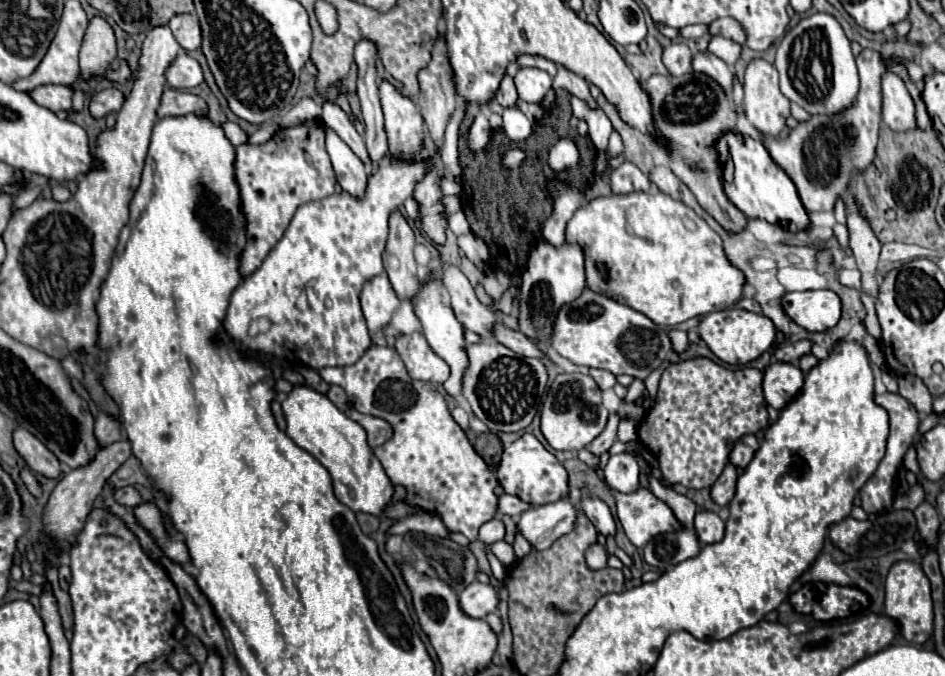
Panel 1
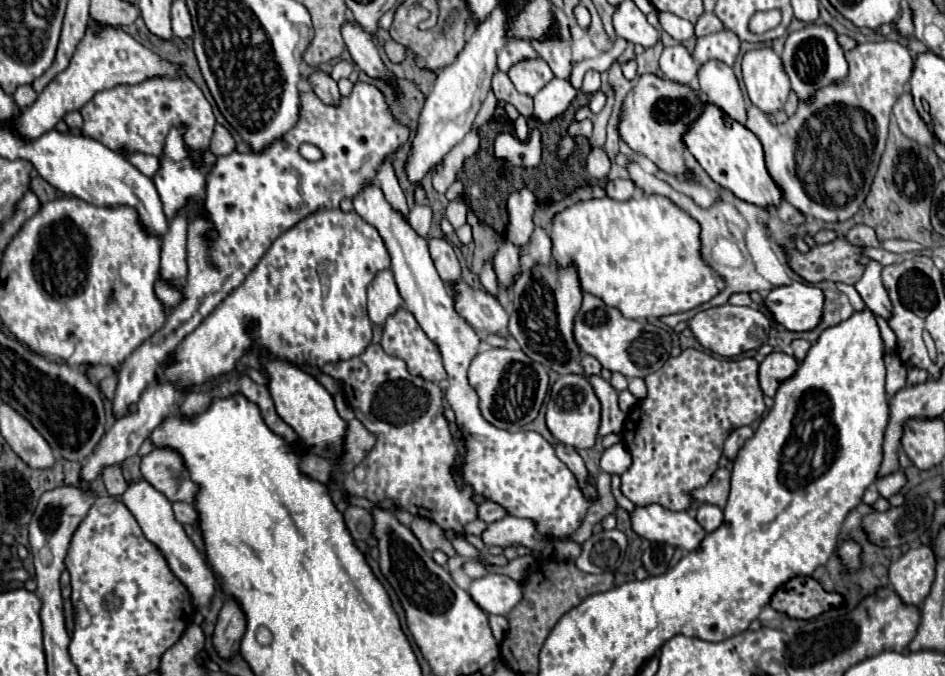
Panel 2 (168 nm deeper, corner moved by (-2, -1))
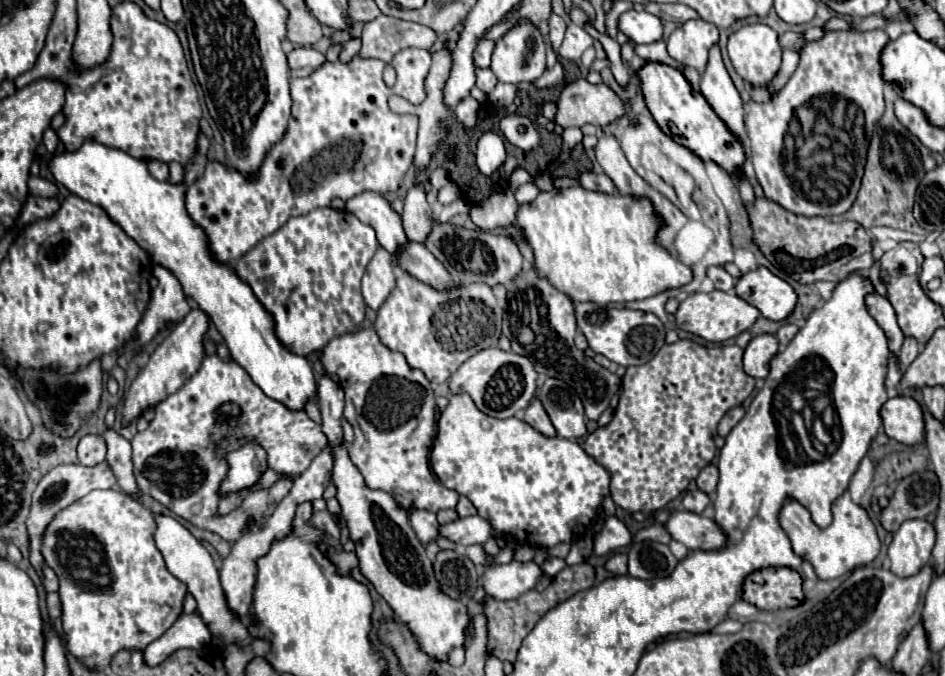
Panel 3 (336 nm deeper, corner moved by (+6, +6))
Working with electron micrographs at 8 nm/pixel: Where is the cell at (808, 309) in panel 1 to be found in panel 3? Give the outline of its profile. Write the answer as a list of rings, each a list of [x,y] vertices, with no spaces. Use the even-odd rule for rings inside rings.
[[[764,266],[742,274],[736,282],[736,294],[758,308],[768,320],[784,320],[796,306],[796,292],[792,286]]]

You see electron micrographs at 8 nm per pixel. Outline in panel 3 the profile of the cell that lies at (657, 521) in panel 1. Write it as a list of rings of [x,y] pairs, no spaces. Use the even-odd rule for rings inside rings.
[[[688,510],[674,512],[666,522],[666,530],[688,550],[720,550],[728,540],[724,530],[712,518]]]

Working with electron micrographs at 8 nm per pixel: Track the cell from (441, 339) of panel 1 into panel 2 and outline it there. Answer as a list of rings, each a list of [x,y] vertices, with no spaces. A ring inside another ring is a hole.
[[[368,183],[354,199],[354,211],[370,225],[374,225],[378,229],[378,233],[382,235],[384,243],[386,243],[386,249],[392,257],[392,273],[394,273],[394,279],[396,279],[396,285],[398,285],[398,291],[406,303],[406,309],[416,317],[418,325],[422,327],[422,331],[436,343],[440,355],[442,355],[442,361],[444,361],[444,367],[446,367],[446,373],[448,373],[448,389],[446,389],[446,401],[450,403],[450,407],[454,409],[456,413],[456,421],[464,433],[464,443],[466,443],[466,459],[464,459],[464,469],[462,469],[462,475],[464,475],[464,483],[468,483],[478,495],[484,495],[488,497],[490,501],[496,501],[500,503],[510,515],[516,515],[516,517],[528,517],[528,519],[534,519],[538,523],[538,529],[540,533],[544,533],[546,537],[550,539],[566,539],[570,533],[574,533],[578,529],[578,525],[582,523],[584,519],[584,513],[590,505],[590,501],[582,495],[580,487],[578,487],[578,481],[576,477],[572,475],[572,471],[556,457],[556,451],[554,447],[536,431],[518,431],[518,433],[508,433],[504,429],[498,429],[494,425],[490,425],[482,415],[480,415],[480,409],[478,409],[478,395],[476,391],[470,387],[468,383],[468,367],[470,367],[470,361],[472,357],[478,353],[478,345],[480,345],[480,337],[478,333],[474,331],[474,327],[468,327],[468,323],[464,323],[464,319],[460,319],[460,315],[456,315],[456,309],[452,307],[452,295],[448,293],[446,285],[442,283],[440,275],[436,275],[436,267],[432,263],[432,257],[428,255],[428,243],[426,239],[418,237],[414,233],[414,229],[406,223],[406,219],[402,215],[398,215],[390,205],[388,201],[384,199],[382,191],[378,185],[374,183]]]

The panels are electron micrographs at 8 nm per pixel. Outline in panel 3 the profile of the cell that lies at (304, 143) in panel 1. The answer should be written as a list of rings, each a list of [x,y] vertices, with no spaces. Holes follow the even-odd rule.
[[[404,48],[394,54],[392,66],[396,70],[394,86],[386,86],[382,72],[384,62],[378,58],[362,58],[354,54],[350,62],[324,62],[312,76],[294,78],[290,82],[292,92],[292,116],[288,122],[286,136],[278,142],[266,156],[264,164],[258,170],[254,180],[248,180],[244,174],[234,172],[226,164],[208,162],[204,174],[188,188],[186,192],[186,208],[192,220],[204,228],[208,234],[210,250],[216,260],[224,264],[232,264],[248,250],[252,250],[264,236],[270,236],[278,228],[282,228],[288,218],[308,214],[316,208],[330,206],[332,198],[348,200],[358,196],[360,192],[396,192],[412,164],[412,156],[416,150],[416,134],[418,134],[418,116],[416,114],[396,114],[388,106],[388,98],[392,94],[406,98],[410,104],[418,106],[424,102],[424,80],[428,76],[432,64],[432,54],[422,48]]]

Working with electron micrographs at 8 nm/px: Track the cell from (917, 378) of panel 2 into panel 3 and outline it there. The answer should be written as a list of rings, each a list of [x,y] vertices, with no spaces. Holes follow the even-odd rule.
[[[908,336],[906,340],[904,340],[904,344],[902,344],[902,350],[900,350],[900,362],[902,362],[902,368],[906,368],[916,356],[918,356],[918,352],[920,352],[920,342],[916,340],[916,338],[912,338],[912,336]]]

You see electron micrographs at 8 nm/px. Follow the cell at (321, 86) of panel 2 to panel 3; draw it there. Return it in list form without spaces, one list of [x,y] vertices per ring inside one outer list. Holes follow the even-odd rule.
[[[294,48],[288,52],[288,66],[290,66],[292,78],[308,76],[324,62],[326,62],[326,56],[314,48]]]

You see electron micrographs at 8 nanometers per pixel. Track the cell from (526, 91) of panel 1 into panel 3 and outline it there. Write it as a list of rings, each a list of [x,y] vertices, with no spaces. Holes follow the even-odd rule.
[[[516,24],[516,28],[510,28],[500,40],[494,44],[490,70],[496,74],[498,82],[518,84],[518,82],[532,82],[538,80],[546,70],[546,44],[544,36],[538,28],[532,28],[532,24]]]

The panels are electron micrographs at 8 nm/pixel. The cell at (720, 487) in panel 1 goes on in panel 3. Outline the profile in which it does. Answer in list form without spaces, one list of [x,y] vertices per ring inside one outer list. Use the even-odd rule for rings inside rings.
[[[708,464],[700,476],[696,478],[696,484],[702,492],[706,492],[708,496],[712,496],[716,492],[716,484],[718,484],[718,468],[714,464]]]

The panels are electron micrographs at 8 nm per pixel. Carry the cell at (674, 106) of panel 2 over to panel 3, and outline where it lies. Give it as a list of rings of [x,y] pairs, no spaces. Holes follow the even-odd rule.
[[[578,78],[570,84],[566,84],[560,92],[560,98],[556,102],[558,110],[556,110],[556,118],[554,122],[558,122],[562,128],[570,128],[570,126],[584,126],[594,124],[594,126],[606,126],[610,122],[614,122],[614,118],[620,118],[624,114],[628,114],[628,104],[624,104],[606,84],[590,84],[584,78]]]

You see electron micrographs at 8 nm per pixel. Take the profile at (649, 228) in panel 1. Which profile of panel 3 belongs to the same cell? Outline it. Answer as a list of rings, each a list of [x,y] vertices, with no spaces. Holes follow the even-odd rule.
[[[564,188],[540,192],[532,204],[524,204],[516,212],[516,224],[534,252],[534,268],[552,286],[570,296],[574,302],[632,302],[654,296],[666,288],[684,286],[692,280],[692,270],[678,258],[670,256],[654,242],[658,218],[646,198],[632,198],[622,194],[602,194],[584,188]]]

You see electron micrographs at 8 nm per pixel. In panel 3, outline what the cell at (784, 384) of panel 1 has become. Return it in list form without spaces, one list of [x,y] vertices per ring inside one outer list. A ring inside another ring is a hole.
[[[772,334],[754,336],[744,348],[744,370],[754,378],[766,378],[770,360],[778,352],[778,340]]]

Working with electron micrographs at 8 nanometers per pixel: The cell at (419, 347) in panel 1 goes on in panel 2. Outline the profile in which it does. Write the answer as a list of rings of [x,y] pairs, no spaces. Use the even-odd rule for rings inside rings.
[[[398,309],[394,315],[390,315],[386,319],[384,335],[382,335],[382,349],[392,357],[404,359],[408,365],[408,371],[412,375],[424,377],[424,379],[434,381],[434,383],[440,383],[442,379],[446,379],[446,369],[442,365],[442,357],[438,353],[438,347],[426,337],[426,333],[420,329],[420,325],[416,323],[416,319],[410,311]]]

